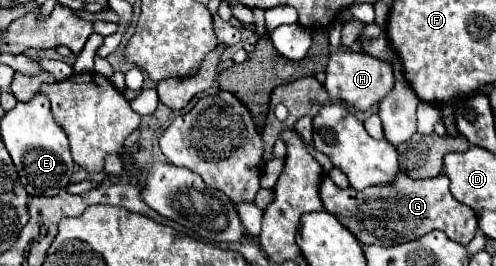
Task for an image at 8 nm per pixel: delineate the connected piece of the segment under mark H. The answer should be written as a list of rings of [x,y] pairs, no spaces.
[[[336,22],[330,28],[330,62],[326,66],[326,80],[324,86],[328,90],[328,96],[332,100],[340,100],[354,110],[368,110],[370,106],[378,104],[392,88],[394,88],[394,76],[392,66],[388,62],[380,62],[378,58],[372,58],[368,54],[356,54],[356,52],[344,52],[340,50],[340,30],[342,24]]]

